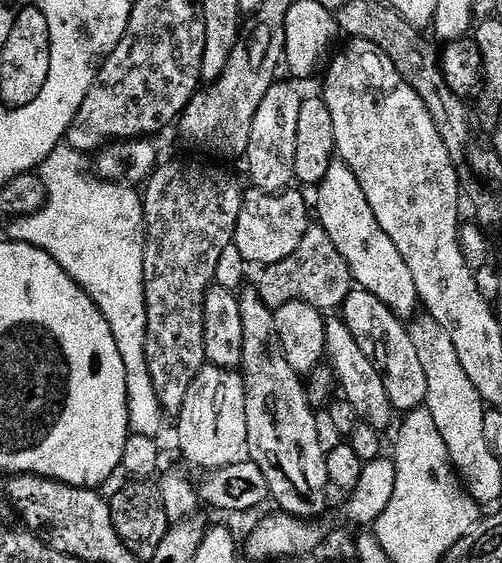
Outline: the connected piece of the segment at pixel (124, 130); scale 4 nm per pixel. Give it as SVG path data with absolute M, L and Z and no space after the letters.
M125 31L117 48L101 64L93 87L73 118L68 146L82 153L96 152L114 141L153 137L169 122L170 126L180 119L186 105L198 94L198 72L204 52L205 48L197 43L197 35L189 35L185 47L177 47L173 35L149 39L145 31Z

